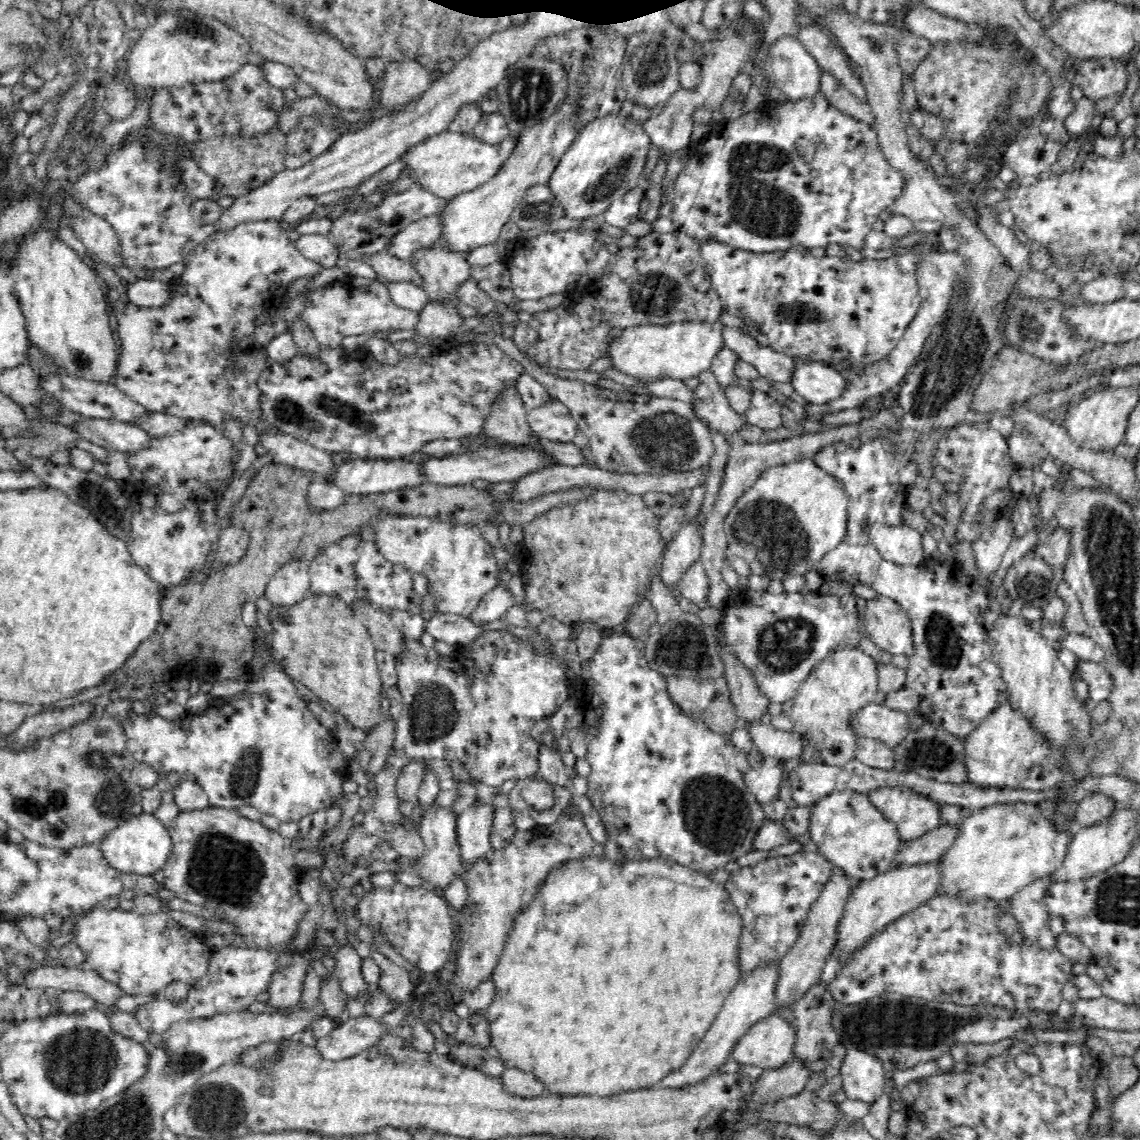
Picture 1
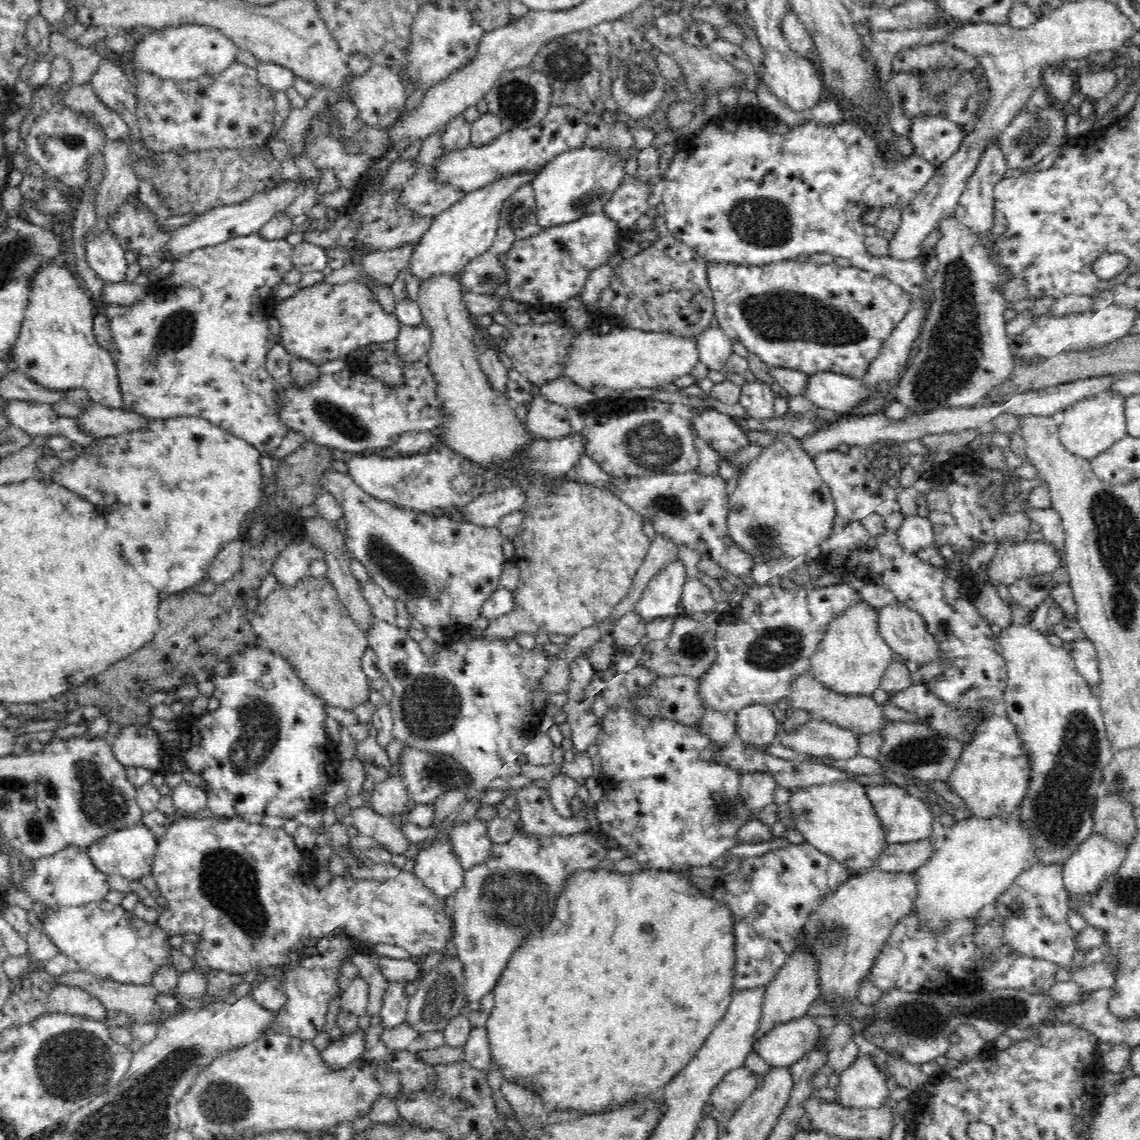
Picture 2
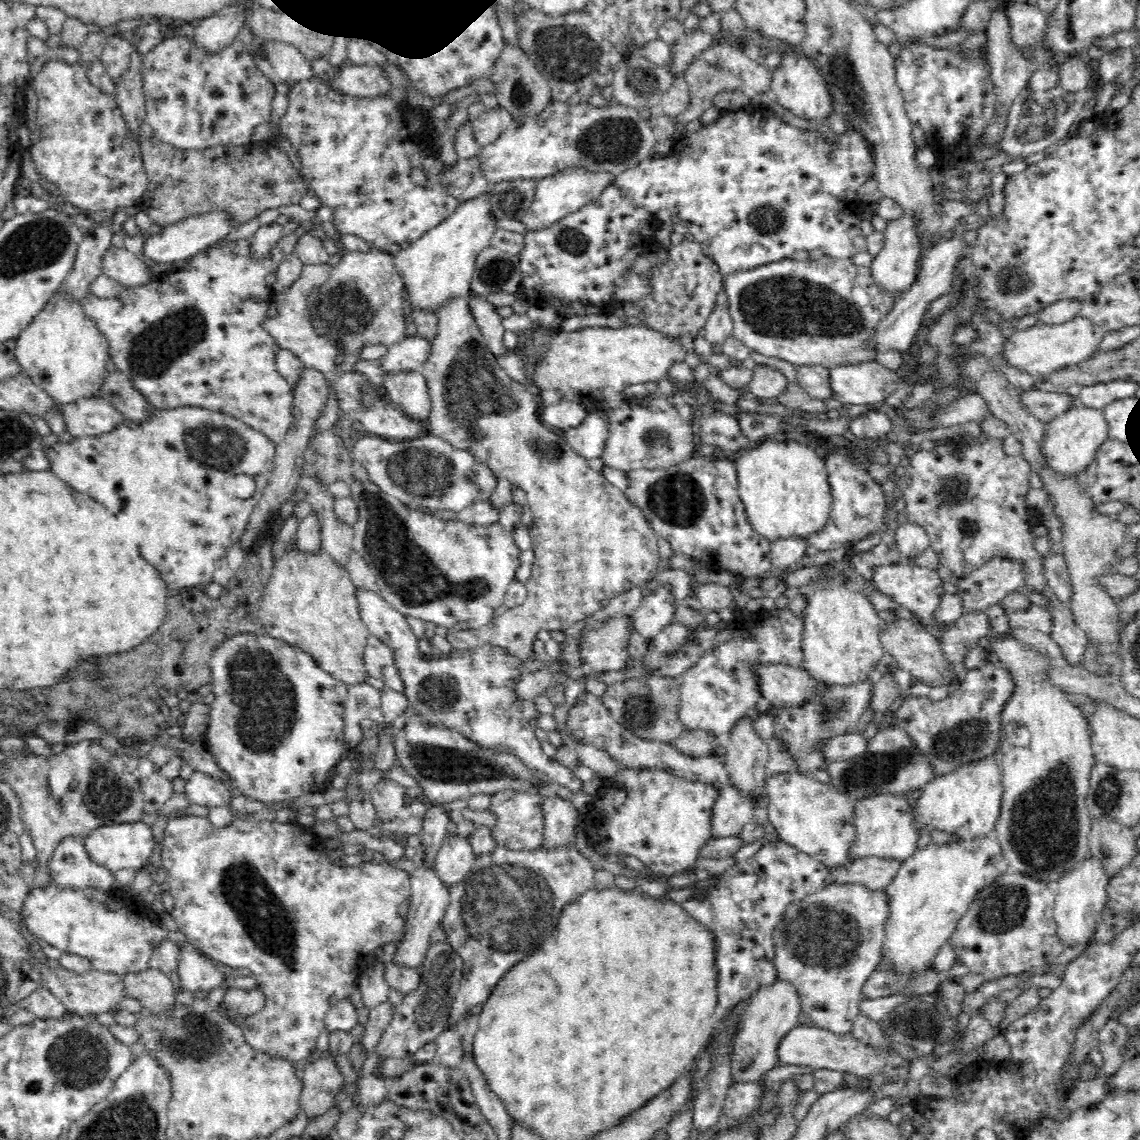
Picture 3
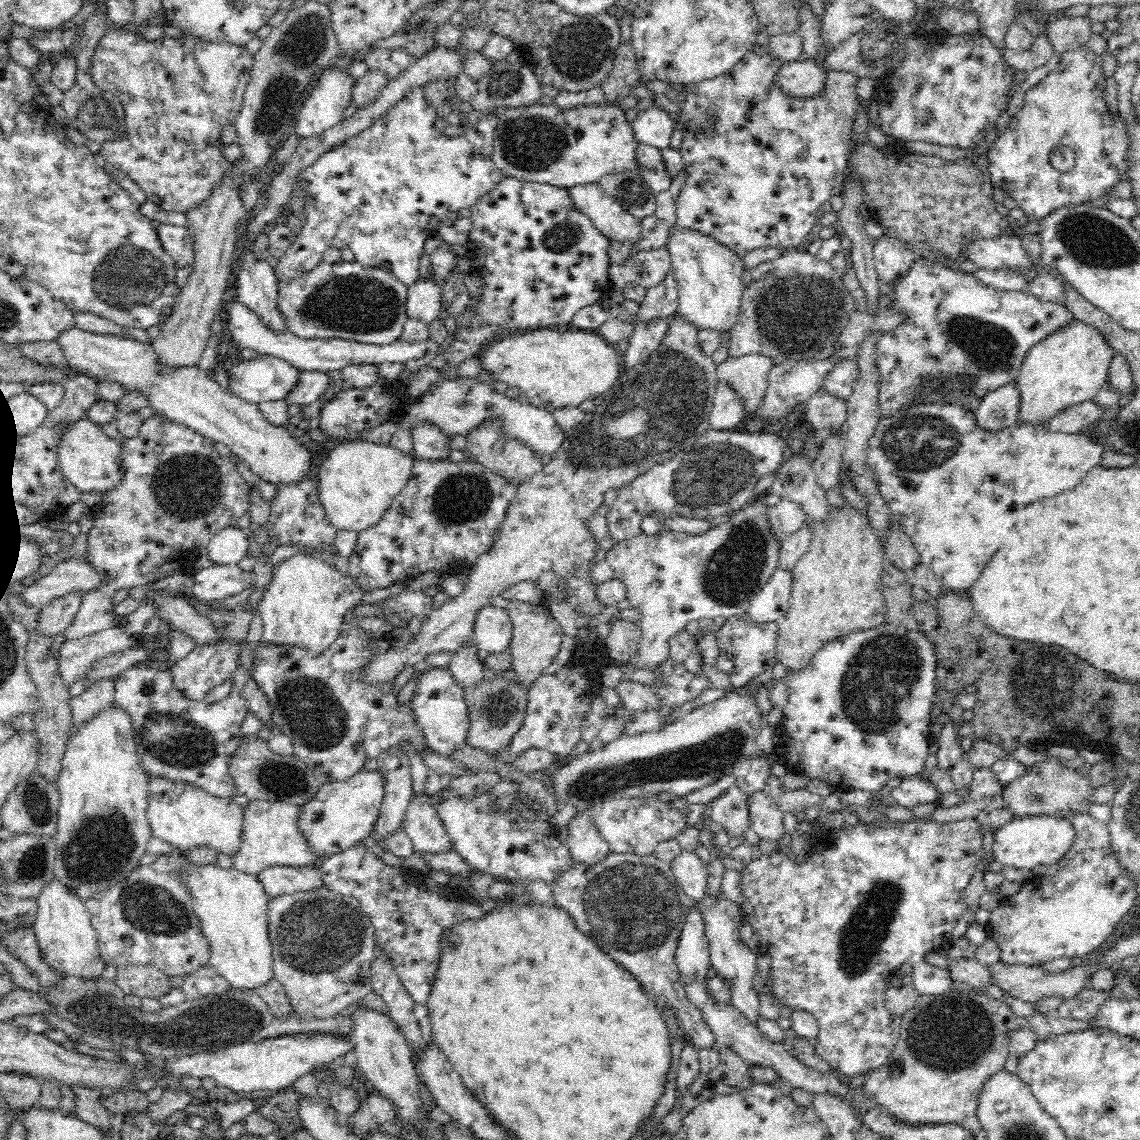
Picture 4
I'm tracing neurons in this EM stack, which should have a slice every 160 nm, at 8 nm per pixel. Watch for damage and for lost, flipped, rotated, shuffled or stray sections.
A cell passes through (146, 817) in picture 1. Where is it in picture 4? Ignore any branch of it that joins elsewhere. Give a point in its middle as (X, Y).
(1034, 843)

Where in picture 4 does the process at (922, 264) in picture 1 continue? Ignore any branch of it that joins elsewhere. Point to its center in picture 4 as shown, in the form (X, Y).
(382, 193)

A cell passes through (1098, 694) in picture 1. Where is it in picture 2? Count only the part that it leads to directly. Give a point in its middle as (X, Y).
(1086, 660)

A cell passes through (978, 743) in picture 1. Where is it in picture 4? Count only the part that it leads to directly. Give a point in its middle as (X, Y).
(186, 817)

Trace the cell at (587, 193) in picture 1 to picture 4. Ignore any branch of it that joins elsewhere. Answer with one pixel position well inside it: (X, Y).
(609, 218)

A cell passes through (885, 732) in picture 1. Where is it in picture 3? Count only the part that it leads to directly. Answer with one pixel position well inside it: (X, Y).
(786, 686)

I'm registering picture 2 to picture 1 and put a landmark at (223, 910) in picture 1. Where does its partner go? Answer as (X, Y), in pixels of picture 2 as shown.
(216, 915)

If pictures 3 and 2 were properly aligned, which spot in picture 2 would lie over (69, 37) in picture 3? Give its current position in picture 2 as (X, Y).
(62, 42)

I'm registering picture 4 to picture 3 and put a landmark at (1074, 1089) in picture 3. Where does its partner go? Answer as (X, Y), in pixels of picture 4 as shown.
(65, 1089)

